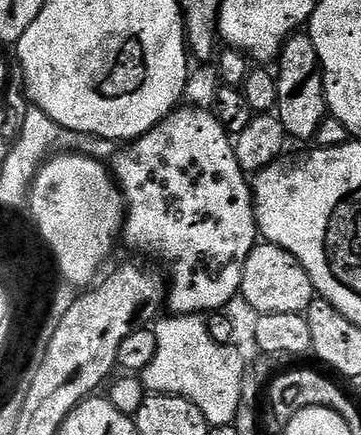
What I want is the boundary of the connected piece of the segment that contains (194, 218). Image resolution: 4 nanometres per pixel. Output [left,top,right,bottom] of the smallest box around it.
[112,107,260,317]

